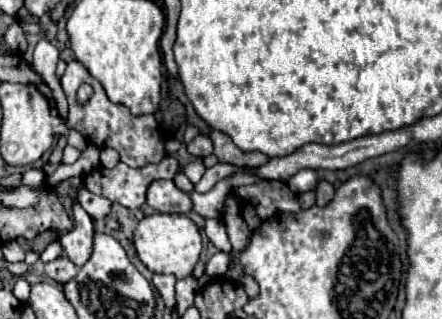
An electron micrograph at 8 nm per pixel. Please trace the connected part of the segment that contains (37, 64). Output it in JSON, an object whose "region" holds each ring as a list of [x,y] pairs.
{"region":[[[41,40],[33,52],[33,68],[43,76],[45,84],[51,88],[53,98],[59,108],[59,116],[67,118],[67,98],[63,94],[59,80],[55,78],[57,62],[59,62],[59,48],[55,44],[51,44],[49,40]]]}

